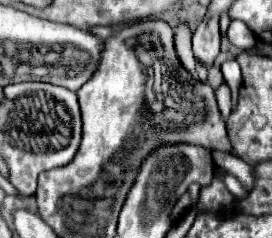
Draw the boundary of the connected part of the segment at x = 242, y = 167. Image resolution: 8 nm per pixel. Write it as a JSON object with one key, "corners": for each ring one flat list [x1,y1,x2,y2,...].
{"corners":[[214,152,212,156,214,156,216,166,234,174,248,190,252,190,252,172,250,172,250,166,244,160,240,160,234,154,228,154,228,152]]}

